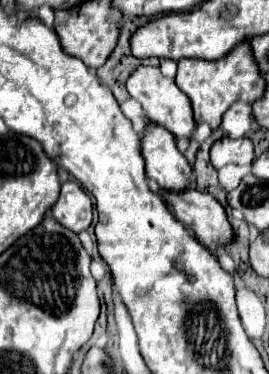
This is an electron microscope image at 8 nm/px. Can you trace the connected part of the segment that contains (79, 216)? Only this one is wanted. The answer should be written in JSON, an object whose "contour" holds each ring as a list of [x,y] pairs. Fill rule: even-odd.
{"contour":[[[63,182],[57,202],[51,206],[53,218],[73,232],[89,228],[93,218],[93,206],[87,192],[77,182]]]}

